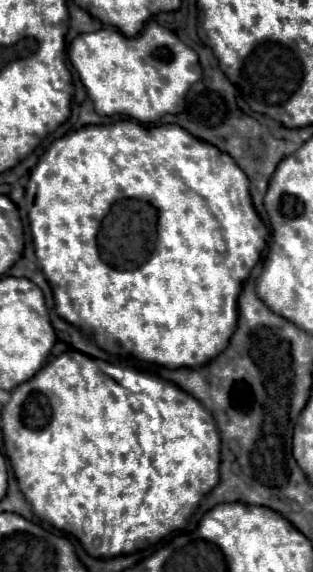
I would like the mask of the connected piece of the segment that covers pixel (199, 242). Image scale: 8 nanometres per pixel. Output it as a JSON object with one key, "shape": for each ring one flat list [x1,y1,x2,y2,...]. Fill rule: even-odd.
{"shape":[[122,119,122,121,112,123,112,125,86,125,78,131,57,139,39,159,36,167,31,170,28,179,30,183,37,185,34,205,28,213,30,229,32,229,32,237,34,237,35,254,42,271,44,271,44,277,48,279,48,283,54,291,54,307,62,319,66,319,68,323,72,323,78,329,104,331,104,335,108,339,118,341,126,351,130,351,138,359,158,363,158,365,164,365,168,369,178,369,178,367,196,369,226,349,226,345,236,329,236,319,238,319,236,303,228,305,228,301,238,299,238,293,242,289,242,281,250,275,248,269,252,269,256,265,260,251,266,245,264,239,268,235,268,229,264,227,258,213,254,211,250,191,248,191,250,181,248,181,246,173,234,163,234,159,228,153,222,153,220,149,216,149,214,145,208,145,206,141,200,141,178,125,144,127,136,121],[226,255,242,261,242,263,234,263,234,267,240,267,240,269,234,269,232,263,228,263,228,259,224,263,222,257,226,257]]}

